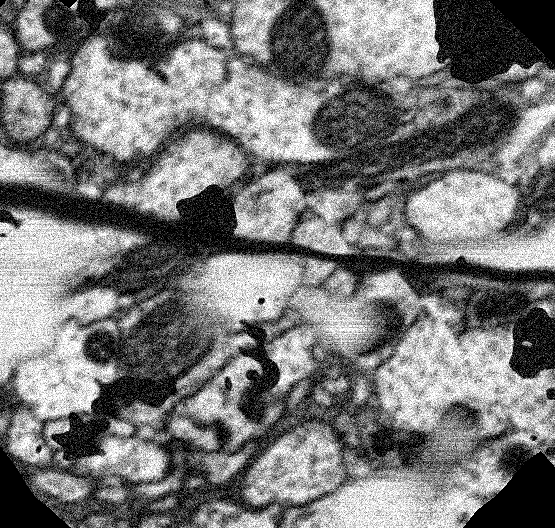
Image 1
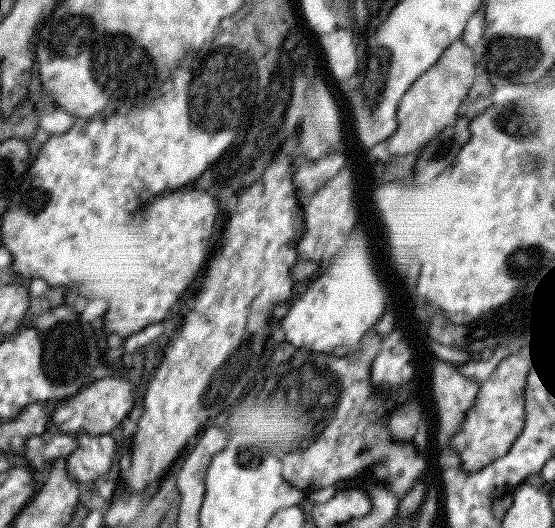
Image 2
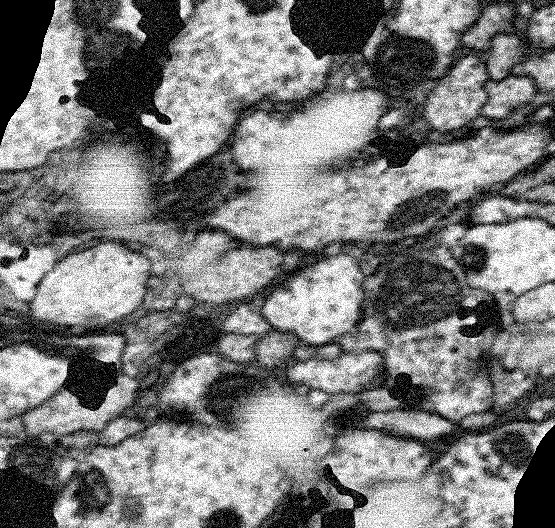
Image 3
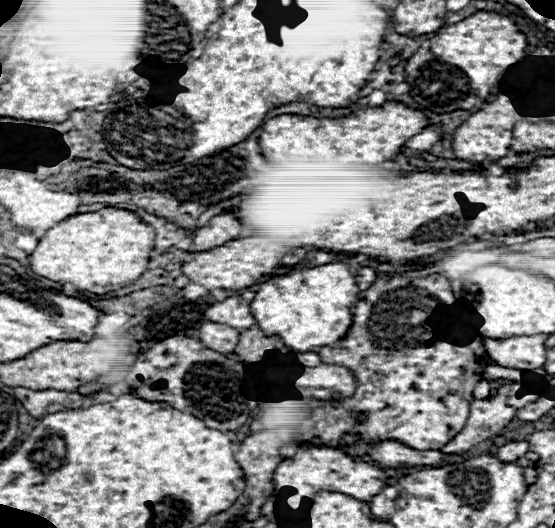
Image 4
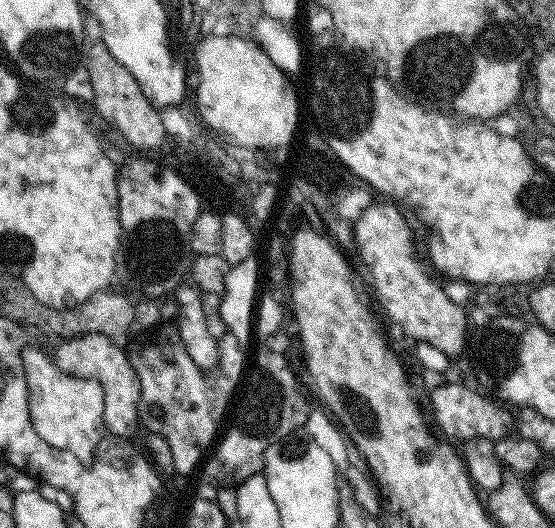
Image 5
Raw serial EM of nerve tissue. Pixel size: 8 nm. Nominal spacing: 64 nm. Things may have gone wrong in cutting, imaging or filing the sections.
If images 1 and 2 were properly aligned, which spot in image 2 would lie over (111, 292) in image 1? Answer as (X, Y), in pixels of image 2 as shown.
(225, 416)

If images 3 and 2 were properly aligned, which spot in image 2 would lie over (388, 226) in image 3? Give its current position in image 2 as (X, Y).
(238, 363)

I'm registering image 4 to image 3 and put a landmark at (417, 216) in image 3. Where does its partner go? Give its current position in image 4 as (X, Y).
(424, 243)

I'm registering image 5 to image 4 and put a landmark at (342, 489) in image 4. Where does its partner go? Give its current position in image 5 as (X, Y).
(108, 407)

